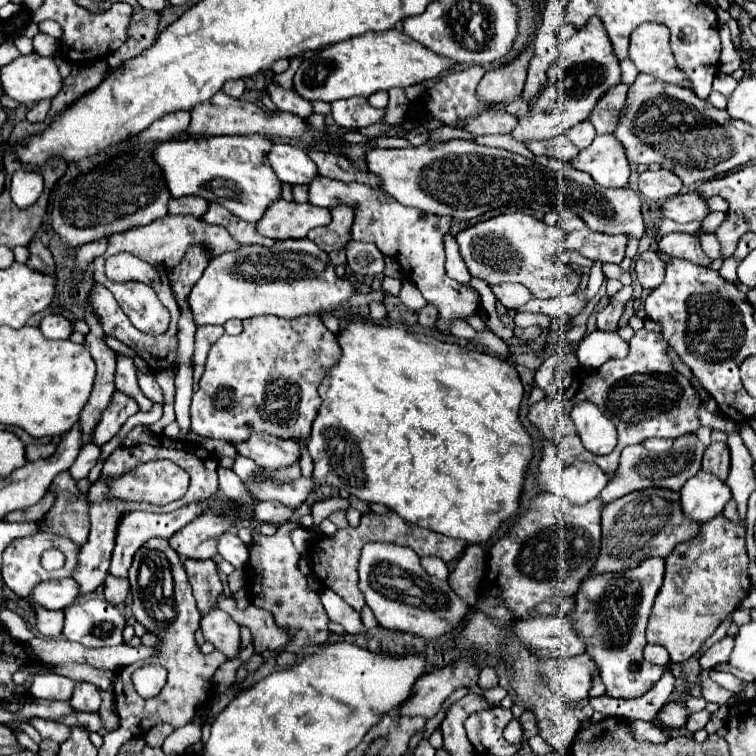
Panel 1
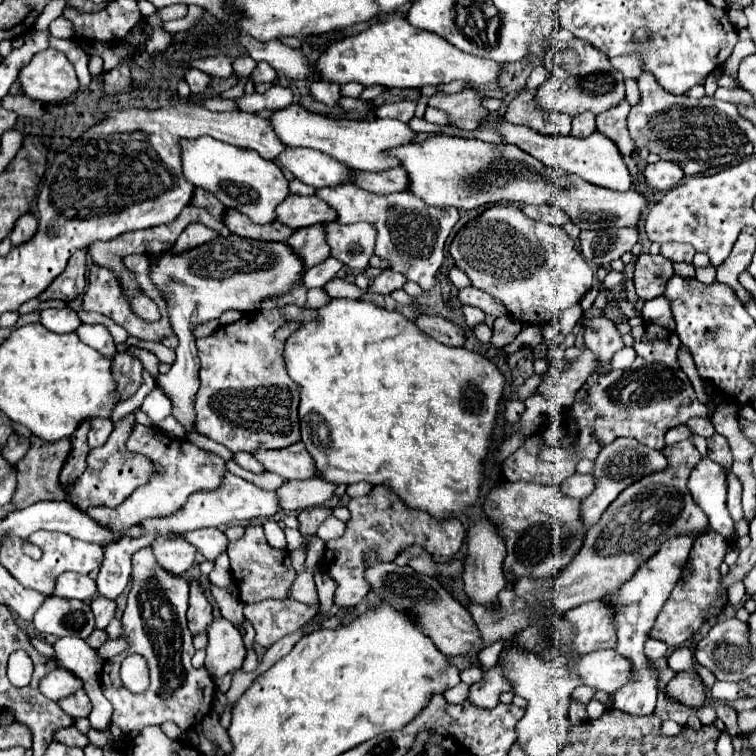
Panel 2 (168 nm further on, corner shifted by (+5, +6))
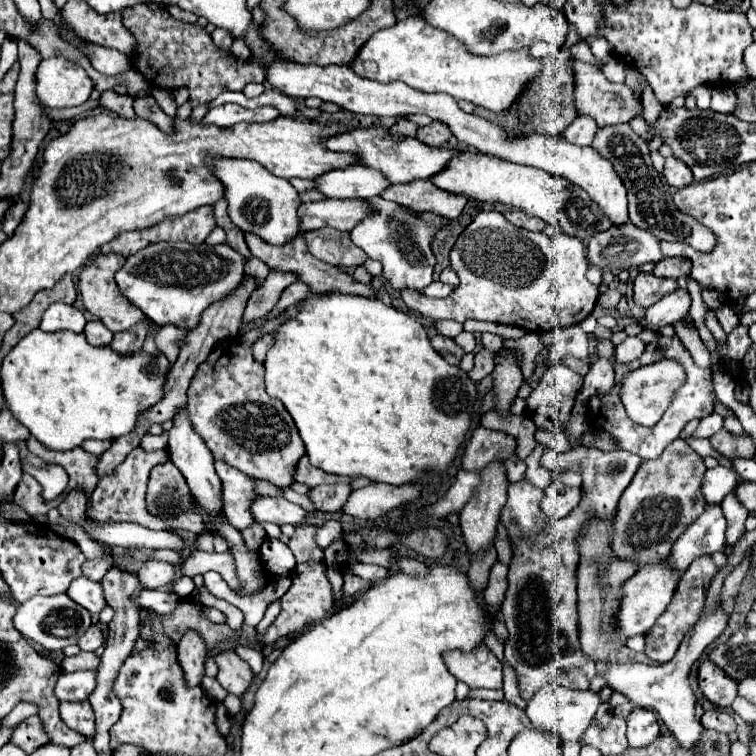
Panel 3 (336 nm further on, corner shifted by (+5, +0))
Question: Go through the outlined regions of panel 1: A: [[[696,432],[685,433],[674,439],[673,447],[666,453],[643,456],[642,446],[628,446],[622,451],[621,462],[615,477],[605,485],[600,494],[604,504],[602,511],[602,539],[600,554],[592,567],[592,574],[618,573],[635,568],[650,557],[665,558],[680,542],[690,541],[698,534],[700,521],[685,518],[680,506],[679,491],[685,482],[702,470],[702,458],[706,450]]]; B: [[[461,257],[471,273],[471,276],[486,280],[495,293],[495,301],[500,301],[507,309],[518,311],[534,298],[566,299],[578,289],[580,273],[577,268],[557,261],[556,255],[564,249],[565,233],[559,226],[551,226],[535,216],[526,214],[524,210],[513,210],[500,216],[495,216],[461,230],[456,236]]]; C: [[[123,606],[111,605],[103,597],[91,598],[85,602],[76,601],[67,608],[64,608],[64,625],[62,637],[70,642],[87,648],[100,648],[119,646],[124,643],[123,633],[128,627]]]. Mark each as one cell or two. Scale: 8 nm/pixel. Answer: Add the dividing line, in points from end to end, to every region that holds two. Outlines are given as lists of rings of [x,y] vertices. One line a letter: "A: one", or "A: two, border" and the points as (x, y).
A: two, border (678, 491), (665, 487), (645, 487), (617, 497), (604, 505)
B: two, border (491, 286), (503, 282), (522, 283), (534, 297)
C: one

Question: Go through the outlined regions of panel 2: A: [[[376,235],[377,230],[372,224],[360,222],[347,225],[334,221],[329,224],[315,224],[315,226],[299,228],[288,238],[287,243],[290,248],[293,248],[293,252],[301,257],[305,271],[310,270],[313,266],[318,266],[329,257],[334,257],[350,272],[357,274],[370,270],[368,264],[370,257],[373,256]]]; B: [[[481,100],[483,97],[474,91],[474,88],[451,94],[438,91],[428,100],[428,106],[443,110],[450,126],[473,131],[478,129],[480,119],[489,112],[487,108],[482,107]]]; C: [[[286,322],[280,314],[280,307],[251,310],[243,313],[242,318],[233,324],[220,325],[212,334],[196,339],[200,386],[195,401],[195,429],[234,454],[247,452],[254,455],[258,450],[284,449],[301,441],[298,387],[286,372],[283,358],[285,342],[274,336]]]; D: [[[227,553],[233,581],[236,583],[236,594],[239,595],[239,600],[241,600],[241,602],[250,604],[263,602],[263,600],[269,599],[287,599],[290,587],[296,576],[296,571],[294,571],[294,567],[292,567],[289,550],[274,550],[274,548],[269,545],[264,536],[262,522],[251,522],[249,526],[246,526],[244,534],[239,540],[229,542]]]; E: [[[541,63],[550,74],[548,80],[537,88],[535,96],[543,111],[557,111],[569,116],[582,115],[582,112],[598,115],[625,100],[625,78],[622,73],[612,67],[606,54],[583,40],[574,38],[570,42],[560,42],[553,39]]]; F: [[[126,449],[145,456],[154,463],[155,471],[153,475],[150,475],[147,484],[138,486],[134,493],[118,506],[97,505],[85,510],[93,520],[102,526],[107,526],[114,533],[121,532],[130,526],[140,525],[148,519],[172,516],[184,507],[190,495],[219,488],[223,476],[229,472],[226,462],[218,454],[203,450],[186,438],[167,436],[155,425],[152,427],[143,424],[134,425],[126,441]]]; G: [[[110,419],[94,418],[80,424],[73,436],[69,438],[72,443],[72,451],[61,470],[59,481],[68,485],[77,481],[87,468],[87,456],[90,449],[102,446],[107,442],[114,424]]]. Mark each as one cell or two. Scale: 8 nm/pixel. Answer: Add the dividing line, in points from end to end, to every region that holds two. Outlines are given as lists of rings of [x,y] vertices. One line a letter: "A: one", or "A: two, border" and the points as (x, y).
A: two, border (323, 225), (325, 242), (331, 256)
B: one
C: one
D: one
E: one
F: one
G: two, border (90, 421), (86, 441), (87, 445), (91, 448)

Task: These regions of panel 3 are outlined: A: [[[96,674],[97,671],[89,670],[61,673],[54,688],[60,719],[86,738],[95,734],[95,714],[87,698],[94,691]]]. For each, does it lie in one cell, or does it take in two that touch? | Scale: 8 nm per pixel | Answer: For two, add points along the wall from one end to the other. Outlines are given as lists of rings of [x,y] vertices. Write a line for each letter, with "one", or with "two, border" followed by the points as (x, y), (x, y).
A: two, border (86, 701), (63, 700), (59, 702)

